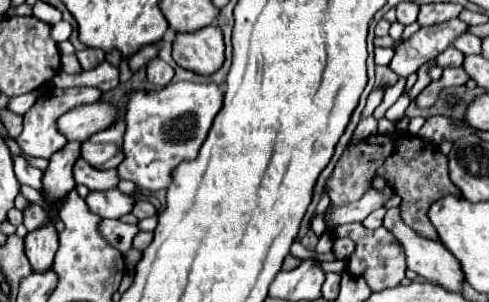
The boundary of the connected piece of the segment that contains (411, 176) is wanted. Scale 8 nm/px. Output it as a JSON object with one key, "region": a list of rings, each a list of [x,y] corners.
{"region":[[[395,131],[393,135],[371,135],[357,143],[355,147],[349,147],[343,157],[339,159],[333,175],[327,179],[327,189],[331,195],[333,205],[349,205],[363,197],[363,193],[371,187],[371,181],[383,175],[387,183],[395,187],[395,193],[403,199],[399,209],[403,221],[417,231],[421,237],[439,241],[435,227],[429,221],[429,207],[433,201],[445,197],[445,195],[461,195],[461,191],[449,181],[449,167],[447,157],[439,151],[437,145],[427,143],[411,133]]]}

